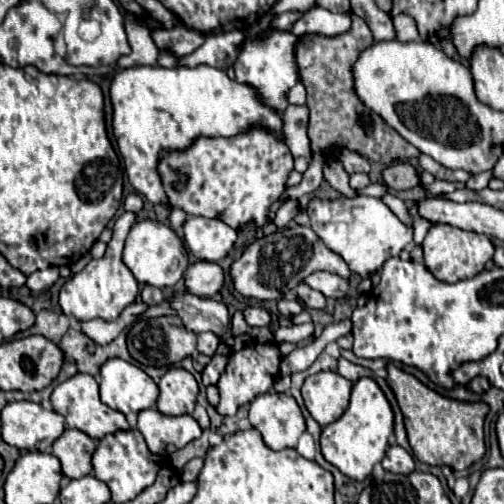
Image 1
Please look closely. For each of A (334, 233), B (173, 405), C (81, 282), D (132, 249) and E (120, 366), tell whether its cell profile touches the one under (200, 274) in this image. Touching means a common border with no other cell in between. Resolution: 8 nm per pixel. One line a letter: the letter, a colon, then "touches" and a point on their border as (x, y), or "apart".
A: apart
B: apart
C: apart
D: touches (186, 268)
E: apart

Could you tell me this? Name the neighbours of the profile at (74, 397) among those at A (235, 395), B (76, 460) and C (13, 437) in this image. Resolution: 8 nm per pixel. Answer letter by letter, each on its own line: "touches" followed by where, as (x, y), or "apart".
A: apart
B: touches (82, 431)
C: touches (60, 415)

